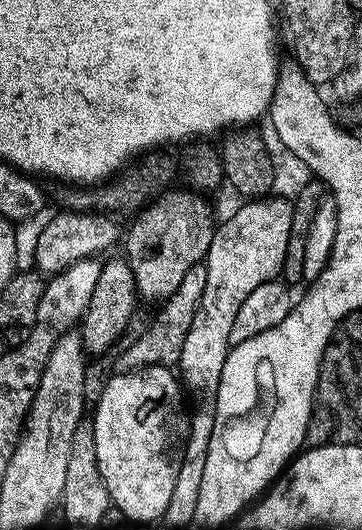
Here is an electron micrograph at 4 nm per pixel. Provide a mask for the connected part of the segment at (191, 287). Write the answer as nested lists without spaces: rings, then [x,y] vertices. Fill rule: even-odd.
[[[204,263],[191,266],[183,282],[179,282],[179,290],[171,294],[169,299],[160,305],[161,313],[153,320],[153,325],[138,340],[133,340],[121,352],[115,366],[117,372],[136,372],[138,368],[156,368],[158,366],[180,365],[183,354],[183,342],[187,342],[187,334],[191,330],[191,322],[195,322],[195,314],[201,305],[203,290],[207,286],[207,270]]]

